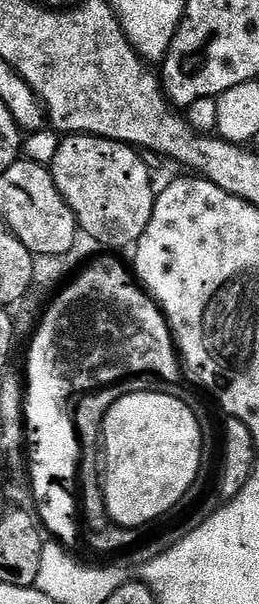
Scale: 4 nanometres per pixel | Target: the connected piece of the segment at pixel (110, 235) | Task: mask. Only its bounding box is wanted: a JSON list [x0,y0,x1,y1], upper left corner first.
[48,136,156,249]

